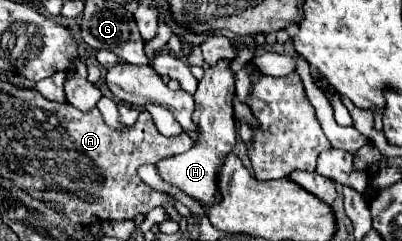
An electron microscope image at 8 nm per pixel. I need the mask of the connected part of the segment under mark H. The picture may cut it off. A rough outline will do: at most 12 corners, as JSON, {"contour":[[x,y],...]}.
{"contour":[[230,62],[194,94],[198,138],[158,174],[202,208],[220,202],[218,174],[236,144]]}

